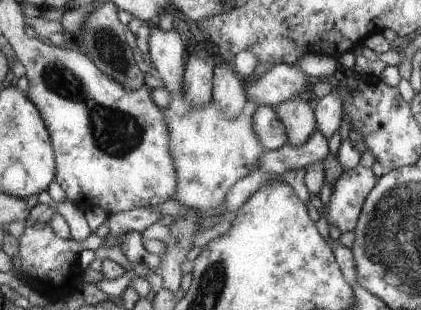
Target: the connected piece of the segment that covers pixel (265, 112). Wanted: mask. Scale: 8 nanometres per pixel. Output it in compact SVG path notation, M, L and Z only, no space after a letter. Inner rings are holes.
M257 105L253 116L257 138L260 138L261 146L264 146L265 151L277 150L283 144L287 144L285 128L281 120L277 118L274 107Z

